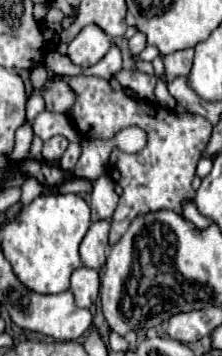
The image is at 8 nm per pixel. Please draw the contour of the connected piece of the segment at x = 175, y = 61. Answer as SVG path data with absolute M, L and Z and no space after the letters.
M187 48L187 50L173 52L169 56L163 56L163 64L165 64L167 82L171 82L179 76L187 76L191 70L191 64L193 64L193 50Z

